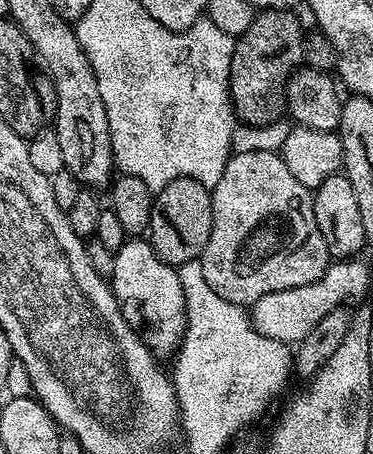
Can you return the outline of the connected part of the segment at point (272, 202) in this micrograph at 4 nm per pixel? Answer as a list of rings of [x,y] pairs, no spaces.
[[[243,151],[233,153],[228,163],[223,167],[223,176],[219,183],[211,186],[213,195],[213,222],[211,223],[211,239],[207,239],[207,247],[201,252],[199,264],[203,267],[203,275],[207,283],[211,283],[220,297],[242,307],[251,307],[263,295],[271,291],[287,291],[291,287],[303,287],[307,283],[315,283],[325,273],[326,267],[331,264],[329,248],[323,239],[323,231],[319,231],[319,223],[315,223],[315,207],[313,206],[313,193],[291,175],[287,163],[283,163],[280,152],[277,151]]]

